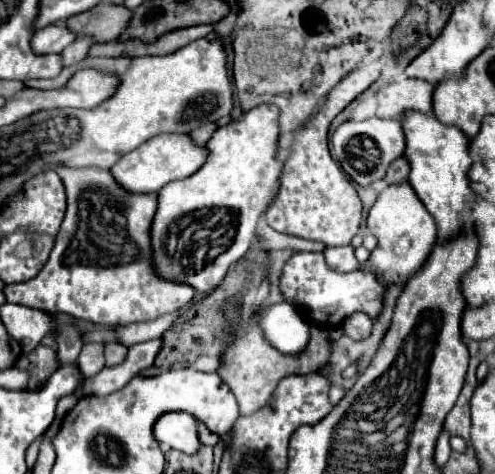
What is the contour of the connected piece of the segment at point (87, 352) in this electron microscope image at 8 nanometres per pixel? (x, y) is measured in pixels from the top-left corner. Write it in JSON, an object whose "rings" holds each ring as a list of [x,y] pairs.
{"rings":[[[90,342],[82,348],[80,356],[78,356],[78,366],[82,368],[84,376],[94,376],[96,372],[100,372],[104,368],[104,350],[98,350],[100,344]]]}

